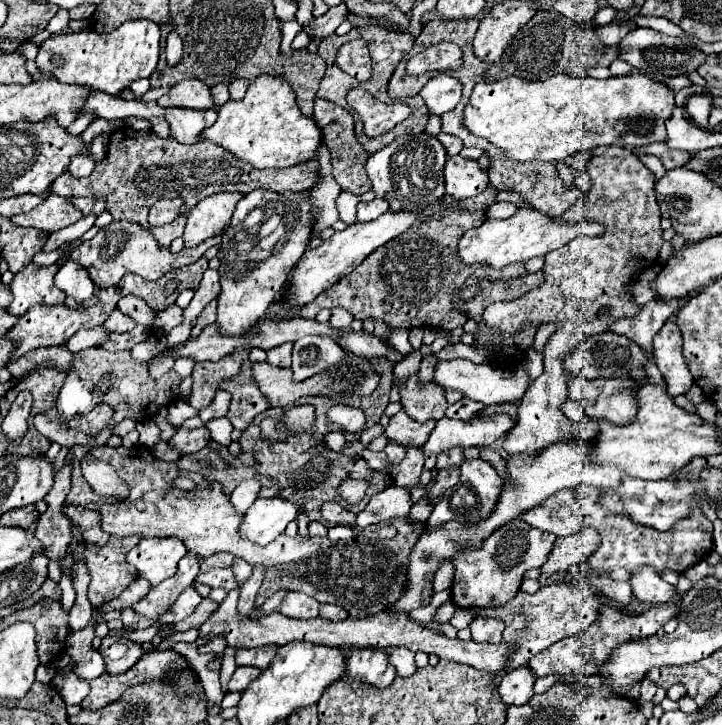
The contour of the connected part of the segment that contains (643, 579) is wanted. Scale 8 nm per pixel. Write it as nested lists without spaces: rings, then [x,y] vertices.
[[[639,568],[633,576],[631,576],[631,588],[633,594],[647,604],[661,604],[661,602],[669,602],[677,596],[677,586],[667,584],[665,580],[661,580],[659,572],[653,568]]]

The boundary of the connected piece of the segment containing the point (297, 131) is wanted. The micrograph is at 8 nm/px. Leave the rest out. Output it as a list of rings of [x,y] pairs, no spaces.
[[[261,74],[251,82],[243,100],[229,100],[219,106],[219,118],[203,132],[203,138],[221,144],[255,168],[289,168],[309,162],[315,156],[323,142],[323,132],[313,118],[301,114],[293,88],[283,76]]]

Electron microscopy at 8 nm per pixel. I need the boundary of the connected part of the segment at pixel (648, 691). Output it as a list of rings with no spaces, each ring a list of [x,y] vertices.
[[[645,678],[645,680],[641,682],[641,696],[639,696],[639,700],[641,700],[641,702],[651,702],[653,696],[655,696],[655,690],[657,690],[655,682],[651,682],[649,678]]]

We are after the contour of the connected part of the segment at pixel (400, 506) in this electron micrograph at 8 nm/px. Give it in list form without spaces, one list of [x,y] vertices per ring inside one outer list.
[[[389,486],[383,492],[377,492],[371,496],[367,508],[357,516],[357,526],[365,528],[365,526],[377,524],[381,520],[407,516],[411,506],[413,506],[411,494],[405,488]]]

